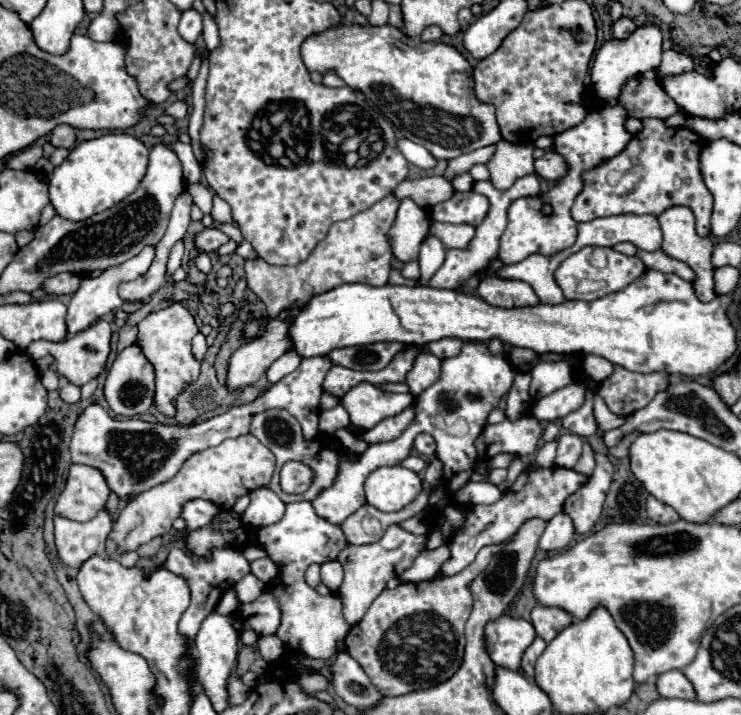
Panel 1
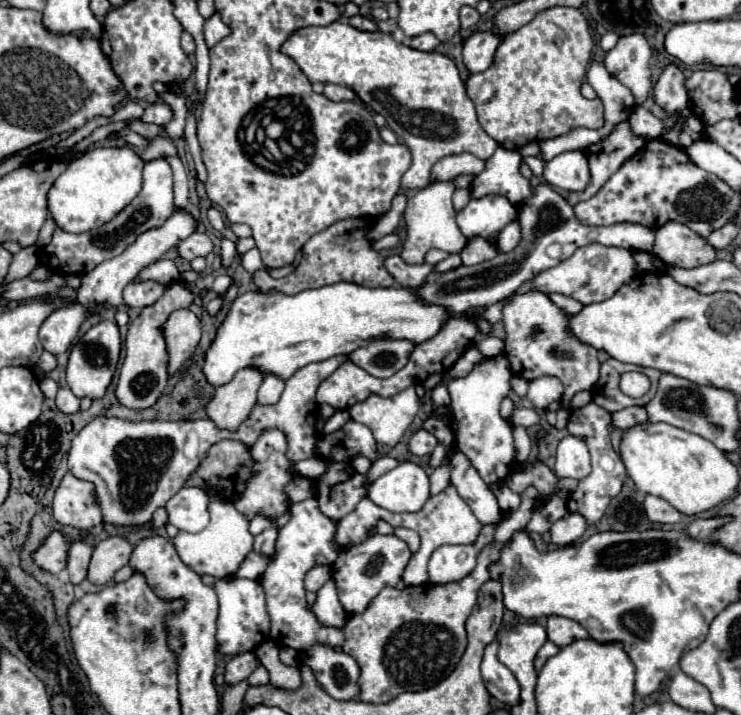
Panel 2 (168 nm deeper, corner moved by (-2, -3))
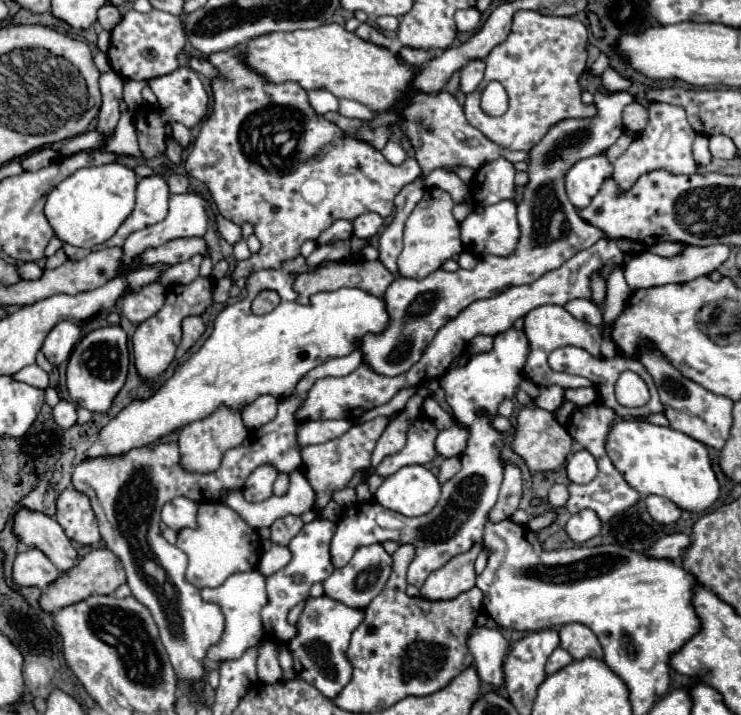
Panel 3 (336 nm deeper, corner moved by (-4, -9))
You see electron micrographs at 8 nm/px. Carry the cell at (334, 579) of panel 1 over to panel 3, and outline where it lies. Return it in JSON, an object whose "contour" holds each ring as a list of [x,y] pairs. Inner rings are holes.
{"contour":[[[328,596],[308,598],[306,606],[296,622],[296,636],[288,642],[288,652],[294,658],[296,676],[318,688],[324,696],[334,698],[352,678],[352,666],[346,658],[350,634],[364,620],[364,610],[354,610]]]}

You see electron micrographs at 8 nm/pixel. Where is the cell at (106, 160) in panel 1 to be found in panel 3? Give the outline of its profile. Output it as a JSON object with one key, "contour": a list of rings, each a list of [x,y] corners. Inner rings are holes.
{"contour":[[[120,162],[82,168],[62,180],[46,198],[44,214],[54,230],[54,234],[64,242],[78,248],[94,248],[104,244],[116,234],[120,224],[134,210],[136,174]]]}

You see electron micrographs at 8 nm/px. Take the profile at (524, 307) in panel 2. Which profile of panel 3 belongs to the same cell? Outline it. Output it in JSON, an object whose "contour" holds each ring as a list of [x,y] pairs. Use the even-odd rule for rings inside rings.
{"contour":[[[540,306],[540,308],[534,308],[532,312],[526,314],[524,318],[524,332],[530,340],[530,354],[528,354],[528,360],[526,360],[526,366],[524,366],[524,374],[526,378],[530,378],[534,384],[538,386],[560,386],[560,388],[582,388],[582,386],[592,386],[592,382],[584,376],[572,376],[572,374],[566,374],[566,372],[554,372],[550,366],[548,366],[548,354],[556,348],[562,348],[562,346],[578,346],[578,348],[584,348],[586,352],[590,352],[594,358],[602,358],[600,354],[600,328],[598,326],[592,326],[584,320],[578,320],[574,318],[570,312],[566,312],[562,306]]]}

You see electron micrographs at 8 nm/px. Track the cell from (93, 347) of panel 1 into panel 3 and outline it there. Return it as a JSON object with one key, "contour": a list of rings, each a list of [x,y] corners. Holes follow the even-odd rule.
{"contour":[[[104,326],[86,334],[72,350],[66,372],[66,386],[72,400],[90,410],[90,412],[106,412],[112,406],[112,400],[120,392],[128,376],[128,338],[120,326]]]}

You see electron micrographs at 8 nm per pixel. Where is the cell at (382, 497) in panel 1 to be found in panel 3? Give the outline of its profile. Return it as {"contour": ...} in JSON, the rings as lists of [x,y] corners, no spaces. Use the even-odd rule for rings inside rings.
{"contour":[[[404,466],[382,482],[374,498],[388,510],[404,516],[422,516],[440,500],[440,482],[424,466]]]}

